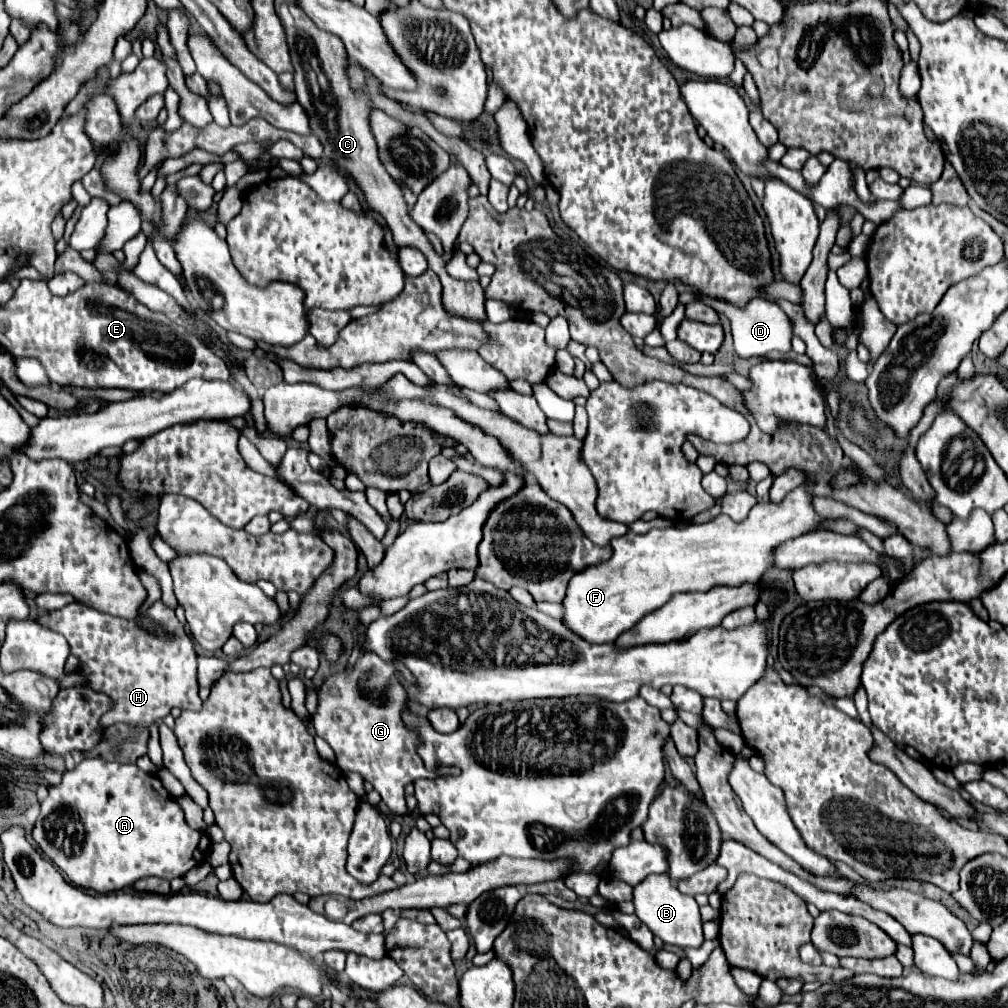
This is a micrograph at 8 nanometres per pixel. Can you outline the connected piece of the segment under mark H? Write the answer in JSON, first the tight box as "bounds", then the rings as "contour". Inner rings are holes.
{"bounds":[36,600,202,726],"contour":[[[162,600],[140,612],[140,618],[160,626],[164,636],[140,628],[136,620],[102,614],[78,602],[52,610],[36,620],[40,626],[66,636],[70,652],[80,660],[80,674],[86,676],[84,686],[114,700],[114,708],[102,716],[104,726],[116,722],[150,726],[170,714],[172,706],[184,706],[184,710],[202,708],[196,682],[194,640],[184,630],[184,624],[180,624],[174,610],[162,604]]]}

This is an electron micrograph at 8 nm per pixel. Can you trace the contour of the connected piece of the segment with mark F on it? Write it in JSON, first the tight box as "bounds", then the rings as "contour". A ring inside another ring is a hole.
{"bounds":[562,486,820,642],"contour":[[[804,486],[790,492],[780,504],[757,503],[746,520],[734,522],[718,514],[704,524],[684,528],[650,530],[646,534],[626,532],[611,540],[612,558],[574,574],[562,600],[566,626],[582,634],[586,642],[614,642],[618,634],[632,628],[642,616],[662,608],[676,592],[706,592],[714,586],[754,584],[772,566],[772,550],[790,538],[802,536],[818,526],[820,516],[810,504]]]}

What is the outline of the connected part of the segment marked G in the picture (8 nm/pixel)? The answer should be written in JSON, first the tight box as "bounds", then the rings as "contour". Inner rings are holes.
{"bounds":[312,652,432,816],"contour":[[[364,652],[350,674],[342,672],[326,678],[318,690],[318,702],[312,724],[318,736],[332,746],[336,764],[344,772],[360,772],[394,814],[408,816],[410,810],[404,800],[404,786],[416,778],[432,778],[432,772],[424,768],[422,758],[416,754],[416,736],[406,730],[400,718],[408,698],[394,676],[394,668],[376,654]]]}

